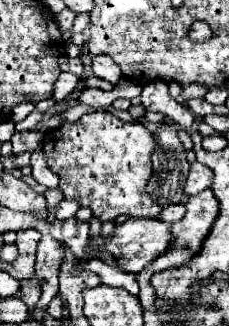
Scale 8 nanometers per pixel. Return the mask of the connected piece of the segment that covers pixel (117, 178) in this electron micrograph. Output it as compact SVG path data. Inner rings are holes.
M100 111L82 115L74 123L64 123L58 129L52 129L44 135L42 153L48 163L48 167L60 177L60 189L66 199L78 201L82 207L90 207L94 211L94 217L104 221L114 221L118 215L130 215L130 217L158 217L162 207L156 205L150 195L146 193L146 185L150 181L152 173L152 157L154 151L154 139L152 133L142 123L122 123L114 115Z

